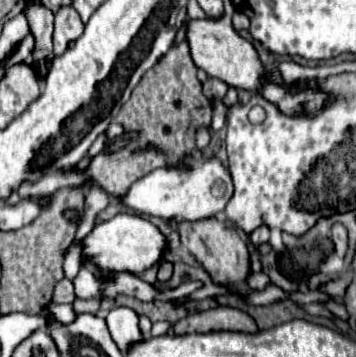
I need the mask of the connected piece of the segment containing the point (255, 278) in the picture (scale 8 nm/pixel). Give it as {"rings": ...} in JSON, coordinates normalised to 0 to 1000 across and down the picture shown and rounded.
{"rings":[[[708,762],[697,776],[697,801],[705,812],[739,812],[758,793],[758,779],[739,762]]]}

